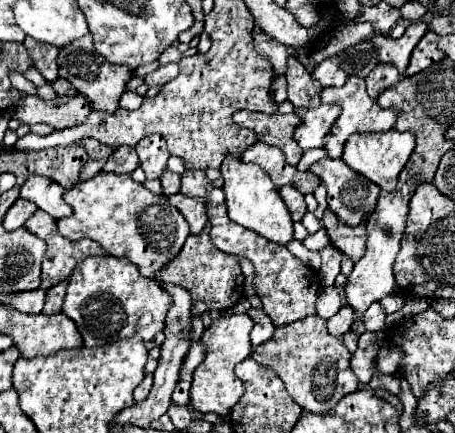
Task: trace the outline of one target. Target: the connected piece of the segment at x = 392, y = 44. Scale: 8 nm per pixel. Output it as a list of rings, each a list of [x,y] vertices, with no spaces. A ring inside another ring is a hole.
[[[415,21],[405,29],[405,35],[401,39],[391,39],[385,35],[371,35],[371,41],[375,43],[375,49],[379,51],[379,57],[383,63],[391,63],[399,69],[399,73],[405,73],[409,65],[411,51],[419,43],[419,39],[427,33],[429,23],[427,21]]]

